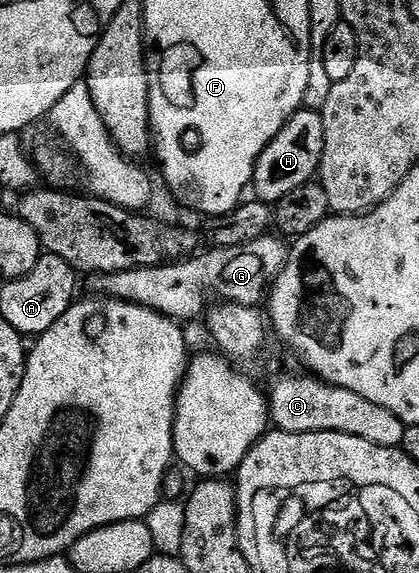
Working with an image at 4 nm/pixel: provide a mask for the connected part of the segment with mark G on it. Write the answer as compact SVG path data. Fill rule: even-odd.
M267 236L239 246L210 248L207 254L201 254L161 266L136 268L115 274L95 274L89 279L90 286L95 295L131 302L155 310L165 318L187 324L193 318L201 319L207 313L210 294L214 300L223 303L234 302L237 306L257 307L258 301L267 297L270 287L286 266L288 246L281 237Z

